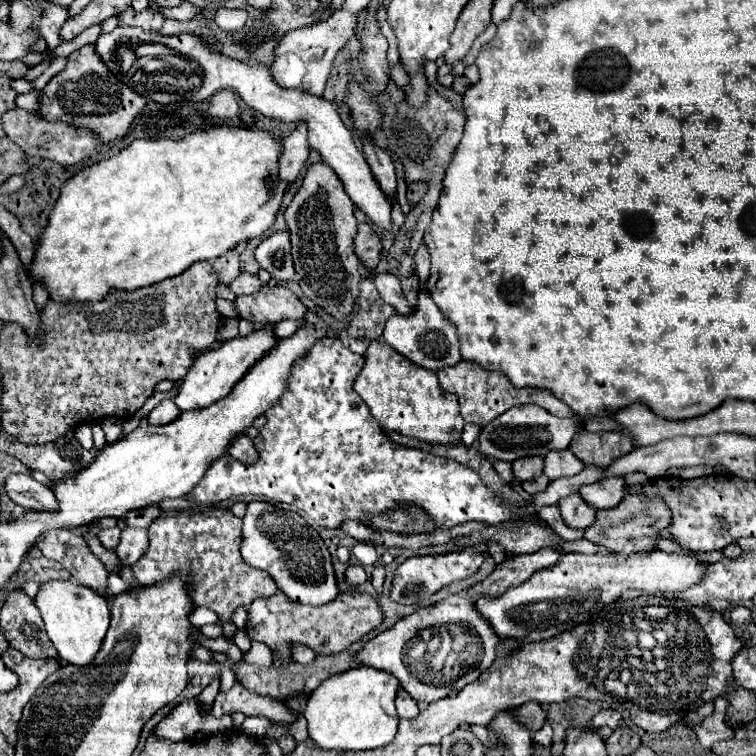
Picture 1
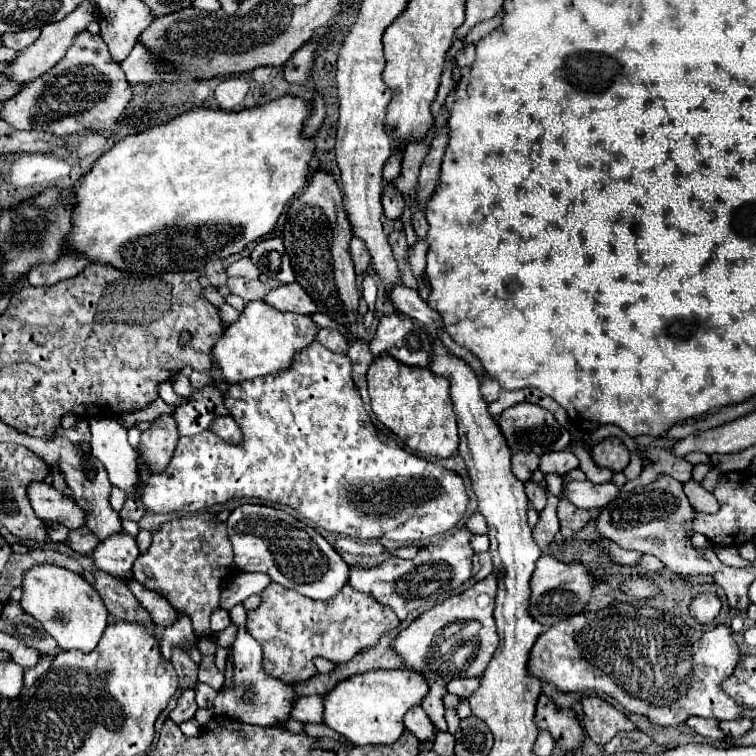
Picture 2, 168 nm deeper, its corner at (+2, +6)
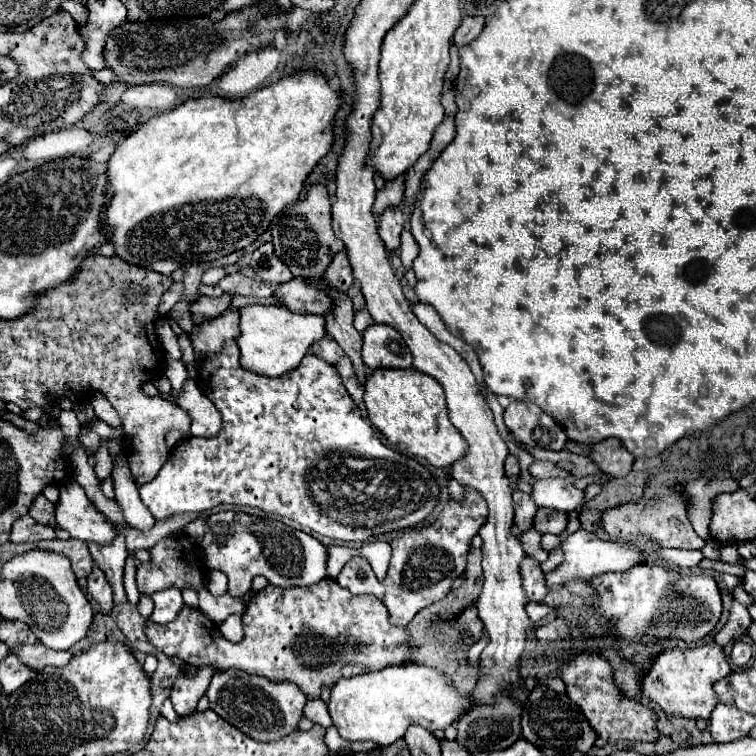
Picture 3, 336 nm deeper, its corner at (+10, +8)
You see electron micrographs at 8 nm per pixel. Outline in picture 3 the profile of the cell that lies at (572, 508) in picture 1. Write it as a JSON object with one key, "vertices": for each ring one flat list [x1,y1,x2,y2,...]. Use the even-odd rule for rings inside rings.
{"vertices":[[539,508,537,514,535,514,535,520,533,520,533,526,541,532,541,534,561,534,567,526,567,520,569,516,565,512,559,512,559,510,553,510,553,508]]}

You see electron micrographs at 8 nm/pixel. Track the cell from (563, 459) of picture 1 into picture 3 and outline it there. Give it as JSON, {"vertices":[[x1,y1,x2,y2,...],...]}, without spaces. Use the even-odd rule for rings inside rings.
{"vertices":[[535,460,535,462,531,464,529,472,531,472,537,480,541,480,541,478,567,478,567,476,569,476,567,470,559,468,559,466,553,464,553,462,543,462,543,460]]}

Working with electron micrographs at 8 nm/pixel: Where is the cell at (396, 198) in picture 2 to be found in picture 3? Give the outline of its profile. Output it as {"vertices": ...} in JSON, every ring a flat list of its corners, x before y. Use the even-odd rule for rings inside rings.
{"vertices":[[399,206,387,208,379,216,379,236,389,250,399,248,399,234,401,234,403,226,405,226,405,218,403,218,403,212]]}

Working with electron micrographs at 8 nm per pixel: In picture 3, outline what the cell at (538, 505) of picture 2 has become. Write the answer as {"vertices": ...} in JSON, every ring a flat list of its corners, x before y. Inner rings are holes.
{"vertices":[[521,490,513,492,513,502,515,502,515,524,523,532,523,530,531,528,531,522,533,522,533,516,537,512,537,506,531,500,531,496,521,492]]}

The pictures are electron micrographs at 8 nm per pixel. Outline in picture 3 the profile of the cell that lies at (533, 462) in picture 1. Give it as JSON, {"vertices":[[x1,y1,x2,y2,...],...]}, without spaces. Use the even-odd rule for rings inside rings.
{"vertices":[[507,456,507,460,505,460,505,474,509,476,509,480,515,484,517,480,519,480,519,462,517,462,517,458,515,456]]}

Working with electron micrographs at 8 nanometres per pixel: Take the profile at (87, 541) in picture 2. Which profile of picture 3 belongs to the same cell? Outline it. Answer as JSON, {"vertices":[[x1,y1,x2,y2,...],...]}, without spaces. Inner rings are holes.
{"vertices":[[25,514,21,520,17,520,9,534,11,542,37,542,41,538,55,540,55,532,51,530,51,526,37,524,29,514]]}

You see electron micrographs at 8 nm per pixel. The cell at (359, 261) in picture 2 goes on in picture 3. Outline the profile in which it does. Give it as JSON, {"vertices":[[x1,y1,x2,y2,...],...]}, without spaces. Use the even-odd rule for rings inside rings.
{"vertices":[[341,250,335,258,333,258,333,262,331,262,331,266,327,268,327,272,325,272,325,282,327,284,331,284,331,286,335,286,337,290,347,290,351,284,353,284,353,272,351,272,351,266,349,266,349,260,347,260,347,252,345,250]]}

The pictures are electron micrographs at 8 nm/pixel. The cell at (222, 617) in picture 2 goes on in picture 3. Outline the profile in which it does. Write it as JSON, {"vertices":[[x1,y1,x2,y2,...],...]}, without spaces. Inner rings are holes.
{"vertices":[[203,588,203,592,199,594,199,610,201,610,207,618,211,618,215,624,221,624,221,622,223,622,229,614,233,614,233,612,243,614,245,606,243,606,241,600,233,600,229,594,215,598,215,596,211,596,211,594,207,592,207,588]]}

